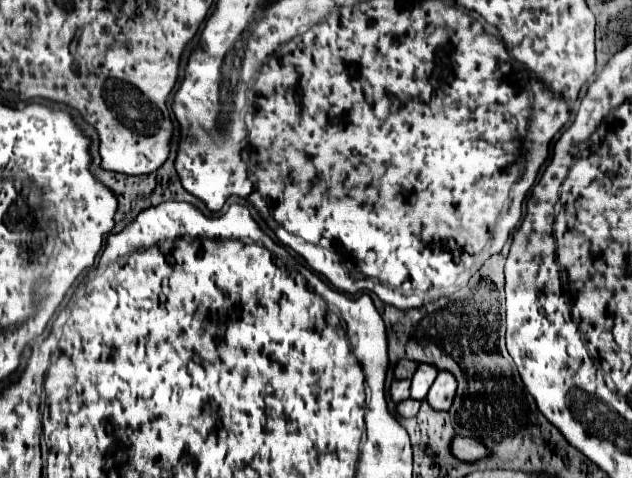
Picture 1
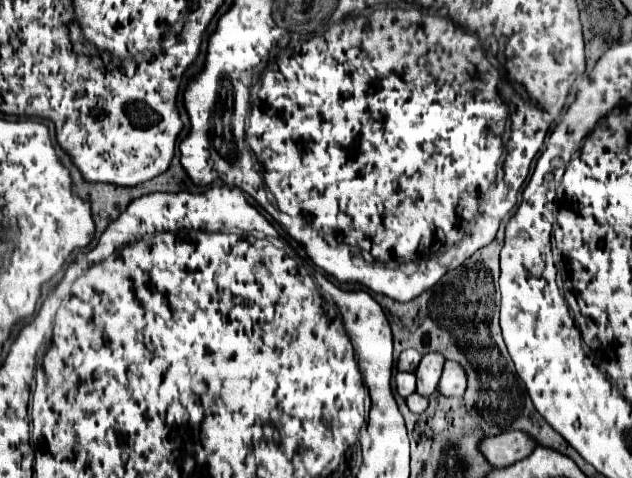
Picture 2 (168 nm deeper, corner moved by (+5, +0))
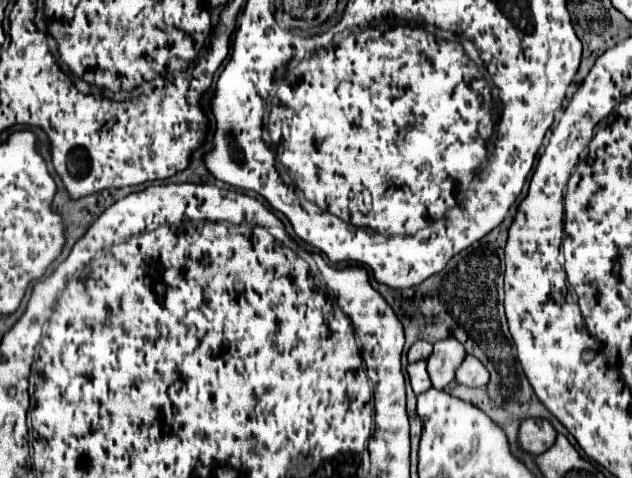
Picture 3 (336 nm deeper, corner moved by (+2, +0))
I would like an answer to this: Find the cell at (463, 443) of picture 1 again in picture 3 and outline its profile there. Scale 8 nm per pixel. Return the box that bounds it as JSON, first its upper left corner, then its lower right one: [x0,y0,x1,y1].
[517,418,557,456]

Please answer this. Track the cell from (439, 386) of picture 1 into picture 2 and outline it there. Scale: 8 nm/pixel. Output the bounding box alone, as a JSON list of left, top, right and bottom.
[438,360,466,398]

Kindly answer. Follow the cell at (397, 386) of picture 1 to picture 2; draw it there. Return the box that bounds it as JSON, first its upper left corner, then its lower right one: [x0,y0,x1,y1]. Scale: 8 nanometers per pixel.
[396,372,416,396]

